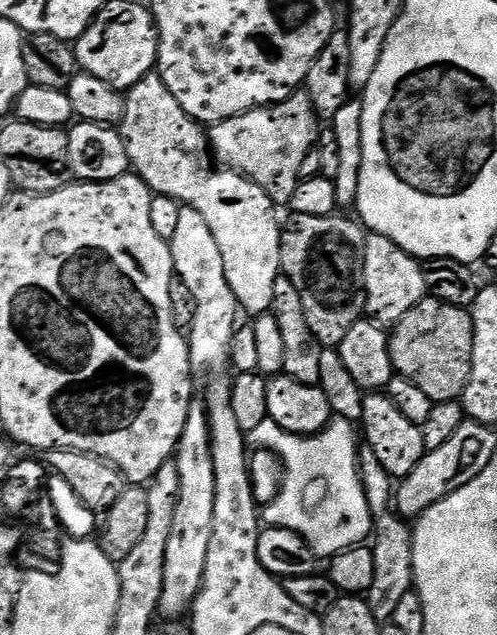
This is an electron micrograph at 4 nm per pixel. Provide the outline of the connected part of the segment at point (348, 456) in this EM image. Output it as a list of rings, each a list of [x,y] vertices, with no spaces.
[[[267,419],[264,423],[260,423],[260,427],[256,427],[253,436],[258,439],[270,437],[269,448],[281,457],[284,470],[282,490],[278,492],[276,499],[265,506],[260,513],[261,520],[267,526],[298,533],[318,559],[334,557],[340,551],[352,548],[353,545],[363,544],[371,536],[370,508],[364,499],[364,487],[358,474],[360,437],[356,432],[355,422],[334,419],[319,433],[299,435],[285,433],[275,421]]]

